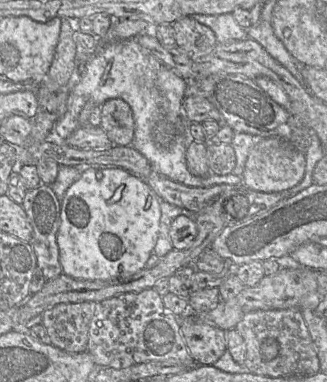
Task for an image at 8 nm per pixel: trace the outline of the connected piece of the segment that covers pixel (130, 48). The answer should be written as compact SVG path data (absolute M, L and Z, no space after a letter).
M136 38L111 42L95 51L85 64L78 64L79 76L71 81L71 89L65 113L55 124L53 139L66 140L79 127L79 115L87 102L102 105L112 98L121 98L131 107L135 121L132 146L151 163L153 170L190 187L211 187L214 185L242 184L241 177L233 173L216 175L210 172L206 176L190 173L186 163L188 137L163 118L162 97L156 84L156 77L164 65L150 52L143 49Z

